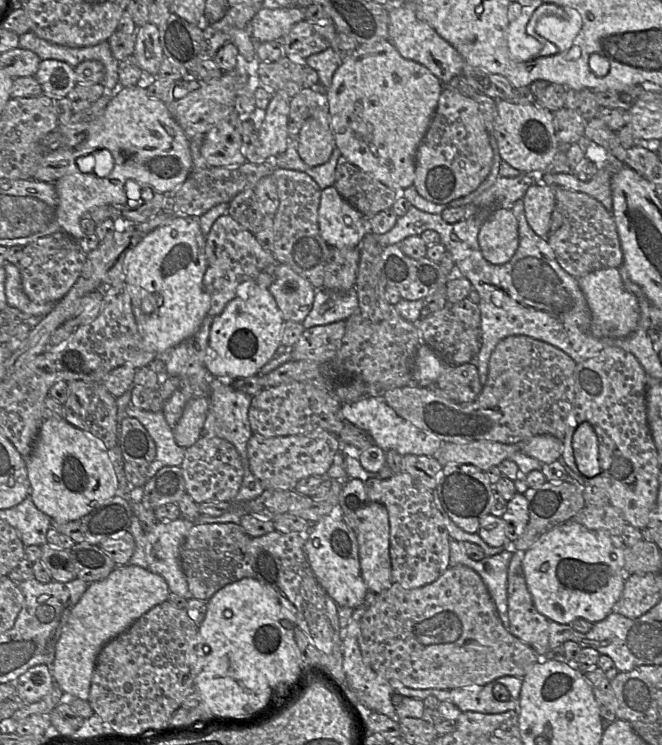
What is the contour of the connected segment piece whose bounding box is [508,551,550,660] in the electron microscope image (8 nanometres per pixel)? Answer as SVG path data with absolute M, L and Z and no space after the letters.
M515 551L508 567L508 631L529 645L542 660L550 651L550 620L539 613L528 590L522 561L525 552Z

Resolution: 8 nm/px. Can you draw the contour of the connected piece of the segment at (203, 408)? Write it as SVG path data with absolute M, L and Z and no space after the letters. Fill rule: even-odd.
M196 396L188 401L174 428L174 437L179 446L188 448L202 436L208 409L209 399L207 396Z

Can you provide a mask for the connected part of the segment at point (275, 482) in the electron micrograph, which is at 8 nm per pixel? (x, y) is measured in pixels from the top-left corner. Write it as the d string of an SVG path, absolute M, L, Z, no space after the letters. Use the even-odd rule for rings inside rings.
M323 429L276 437L264 437L253 433L248 441L247 454L250 469L264 490L294 490L303 478L327 475L335 454L342 447L338 436Z

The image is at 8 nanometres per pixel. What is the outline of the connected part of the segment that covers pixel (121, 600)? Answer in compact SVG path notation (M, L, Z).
M137 565L116 566L103 580L92 582L72 608L56 643L50 670L54 683L67 697L88 700L97 656L108 642L124 633L150 609L168 600L165 579Z

